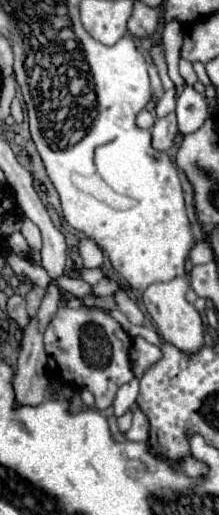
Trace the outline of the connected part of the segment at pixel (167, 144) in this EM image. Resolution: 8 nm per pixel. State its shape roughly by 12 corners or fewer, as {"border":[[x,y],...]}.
{"border":[[176,115],[156,119],[152,147],[166,151],[178,135]]}

